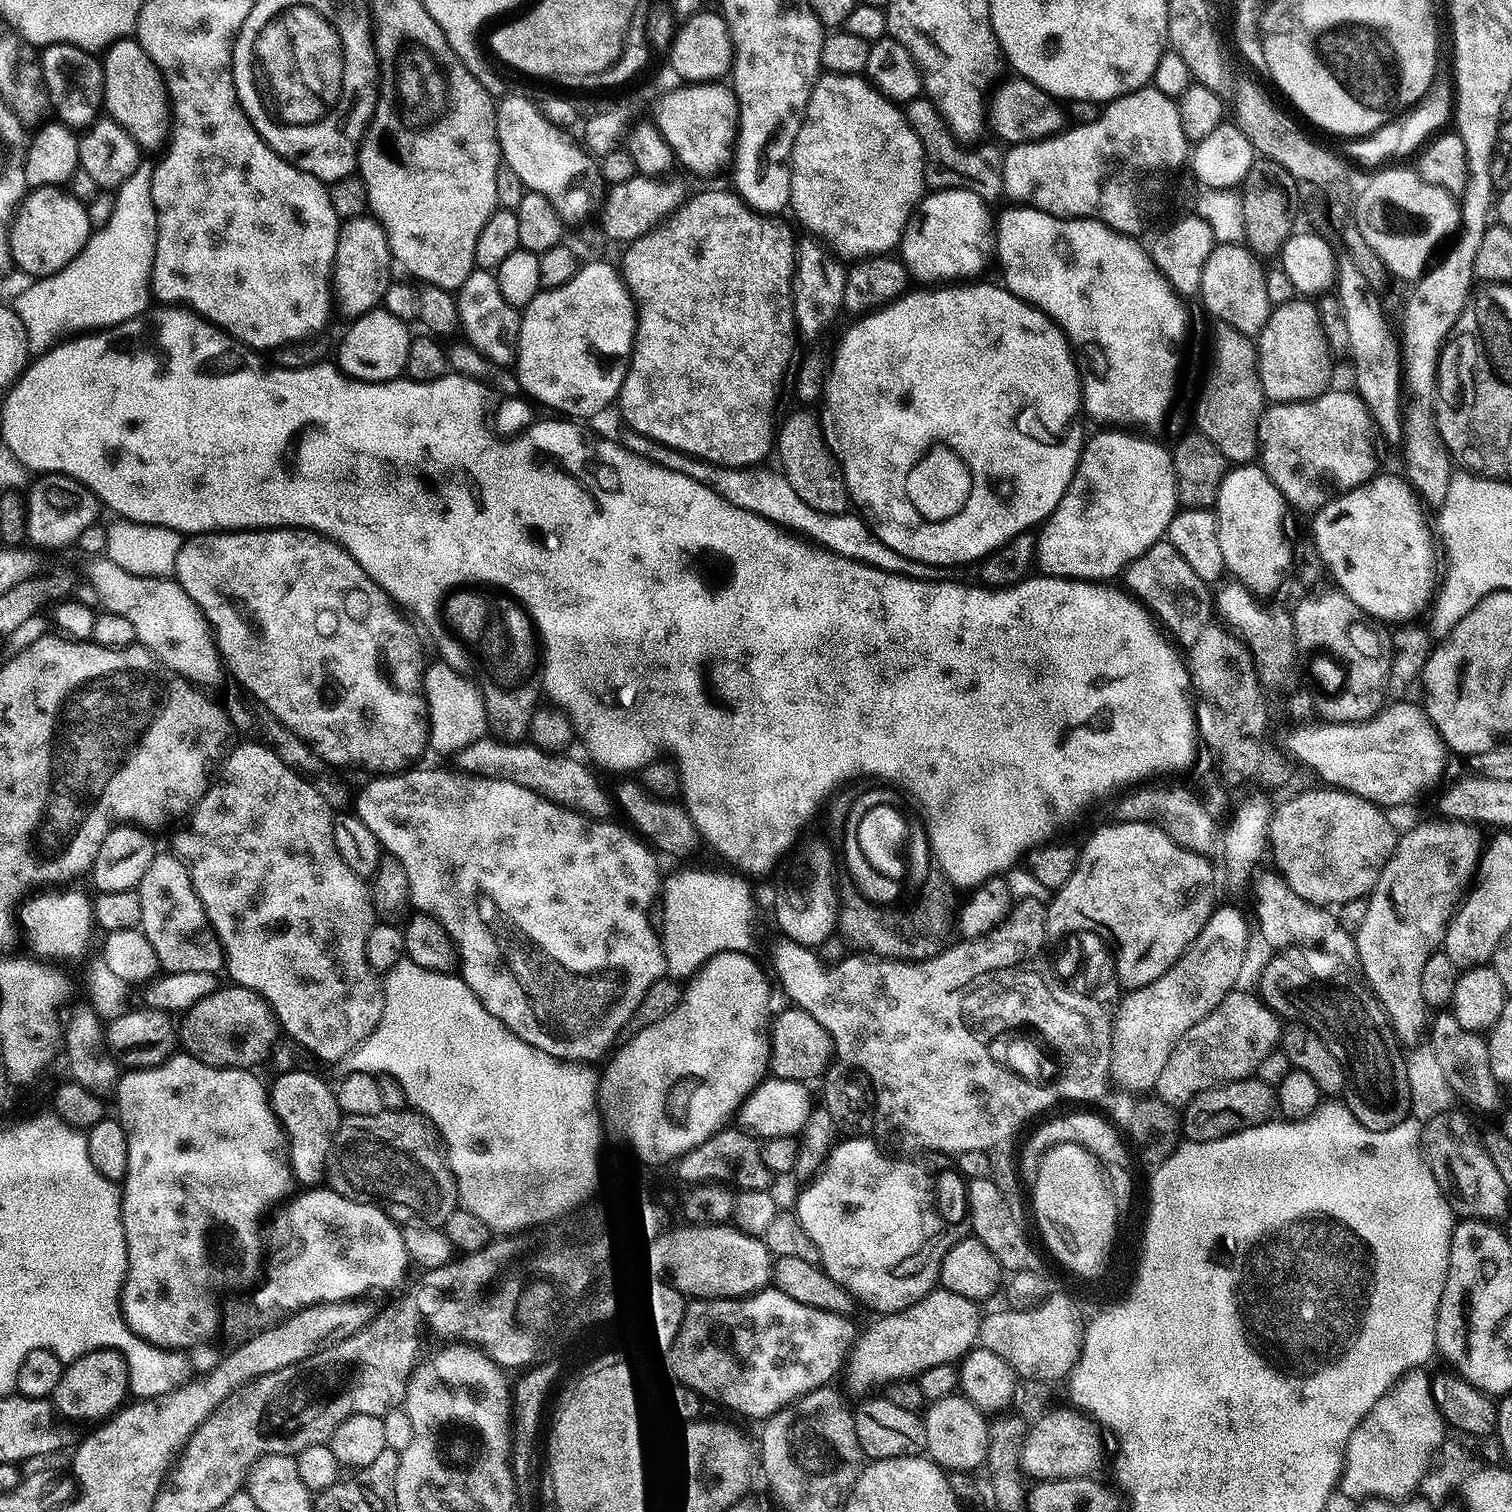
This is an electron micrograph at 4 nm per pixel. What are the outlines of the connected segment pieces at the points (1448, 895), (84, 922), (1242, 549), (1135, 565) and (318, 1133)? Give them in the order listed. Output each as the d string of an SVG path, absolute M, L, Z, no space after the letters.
M1437 821L1424 822L1397 839L1393 854L1380 870L1380 876L1368 896L1366 916L1354 931L1361 973L1365 974L1375 992L1373 995L1389 1017L1397 1041L1405 1047L1408 1045L1408 1048L1419 1043L1420 1030L1428 1022L1428 1007L1421 997L1422 966L1443 945L1448 922L1471 885L1484 852L1481 827L1467 821Z
M52 890L49 891L52 892L49 896L33 895L25 899L18 909L18 924L23 939L24 936L28 939L28 944L37 957L74 956L83 950L94 933L91 899L80 892L64 891L68 890Z
M1255 463L1229 467L1222 478L1214 511L1224 567L1231 575L1233 572L1237 576L1235 579L1249 592L1260 598L1278 591L1288 571L1292 572L1294 568L1293 541L1284 529L1284 508L1284 495L1263 467Z
M1167 539L1159 540L1154 546L1150 546L1150 550L1146 550L1146 554L1132 561L1124 569L1122 580L1125 580L1123 583L1127 591L1135 596L1181 645L1191 646L1198 642L1198 634L1202 634L1202 630L1206 630L1213 619L1214 596L1210 585L1202 582L1198 574L1194 574L1194 569L1186 563L1186 558L1182 558L1182 554L1178 554L1178 550L1174 550L1174 546L1169 544Z
M284 1072L270 1084L270 1099L288 1142L288 1161L292 1164L295 1183L304 1184L300 1186L323 1185L332 1140L342 1119L335 1091L312 1072Z

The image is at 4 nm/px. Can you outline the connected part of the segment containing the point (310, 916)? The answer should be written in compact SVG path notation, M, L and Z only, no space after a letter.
M263 742L256 744L240 744L236 749L223 757L218 768L218 775L209 783L208 793L196 803L190 813L188 828L184 828L176 836L175 855L184 861L192 879L192 889L198 894L202 906L208 915L208 923L220 944L224 947L224 968L233 985L249 988L263 998L272 1008L276 1023L296 1044L301 1044L308 1052L313 1052L320 1060L334 1062L346 1054L350 1054L378 1026L382 1016L384 996L382 984L377 973L366 962L364 943L366 934L373 924L377 923L378 913L372 904L372 893L365 877L354 874L346 862L342 862L342 854L334 846L334 809L322 798L311 779L301 773L290 770L278 754Z

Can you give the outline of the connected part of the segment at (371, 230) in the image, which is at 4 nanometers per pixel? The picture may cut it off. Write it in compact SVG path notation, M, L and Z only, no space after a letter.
M362 215L343 221L338 234L330 281L335 311L348 316L347 318L355 318L377 307L383 301L393 279L392 268L394 269L394 261L388 248L388 239L376 219Z

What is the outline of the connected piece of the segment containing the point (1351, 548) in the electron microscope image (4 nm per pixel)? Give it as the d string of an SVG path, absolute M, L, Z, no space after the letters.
M1377 474L1365 484L1359 484L1357 488L1352 488L1349 492L1342 492L1333 500L1323 504L1322 507L1315 509L1312 520L1312 529L1310 535L1317 544L1318 553L1321 554L1322 562L1327 568L1327 575L1336 579L1336 584L1340 587L1339 591L1353 600L1364 612L1380 622L1389 622L1388 620L1402 620L1398 622L1412 622L1420 611L1423 613L1429 607L1430 601L1433 599L1434 593L1438 587L1438 572L1436 576L1436 552L1438 556L1438 548L1434 543L1434 528L1428 525L1428 516L1424 513L1425 505L1422 503L1421 497L1415 488L1408 483L1403 475L1400 476L1383 476Z

